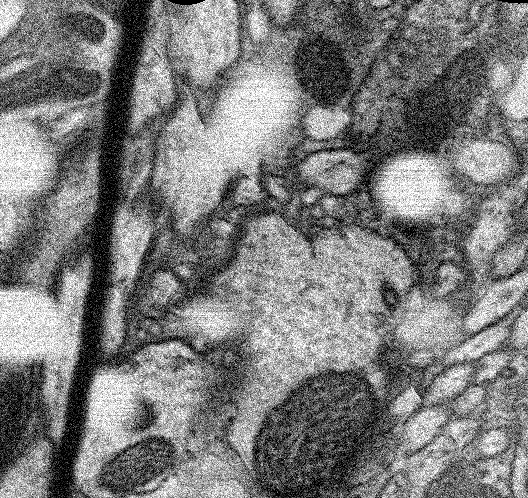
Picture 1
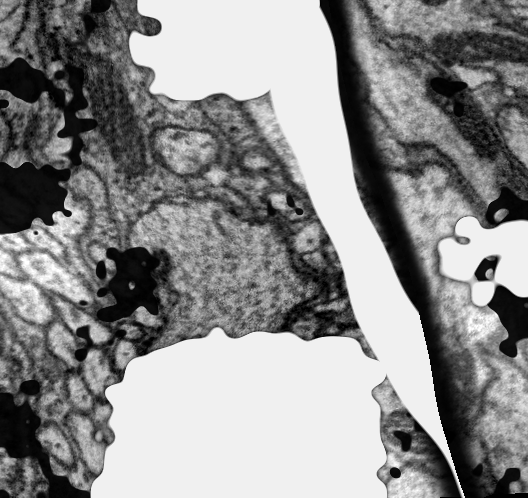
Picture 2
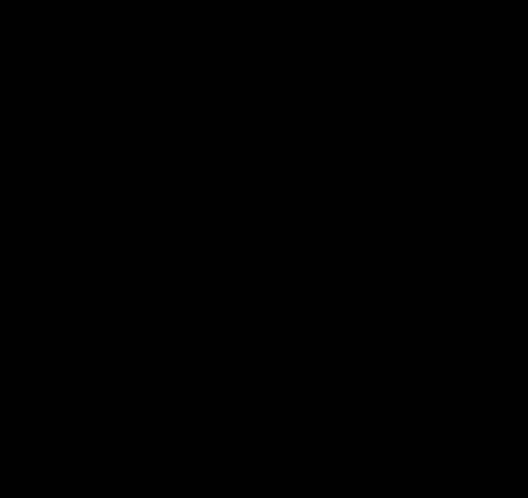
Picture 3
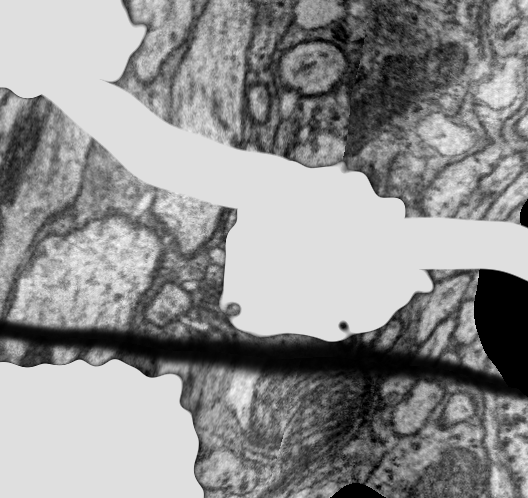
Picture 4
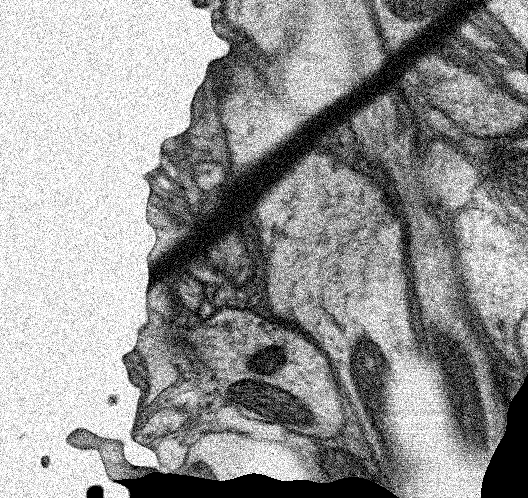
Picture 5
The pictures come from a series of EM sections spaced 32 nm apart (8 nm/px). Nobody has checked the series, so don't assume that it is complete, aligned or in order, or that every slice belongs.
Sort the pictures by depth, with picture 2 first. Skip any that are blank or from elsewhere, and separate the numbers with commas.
2, 4, 1, 5

